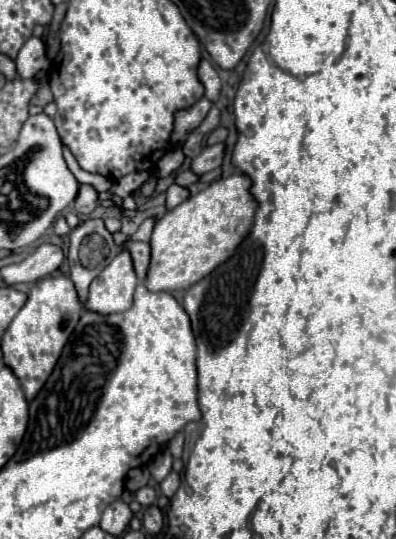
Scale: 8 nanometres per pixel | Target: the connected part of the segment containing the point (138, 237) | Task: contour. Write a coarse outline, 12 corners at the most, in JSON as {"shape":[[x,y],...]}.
{"shape":[[149,217],[139,225],[131,239],[149,241],[155,217]]}

